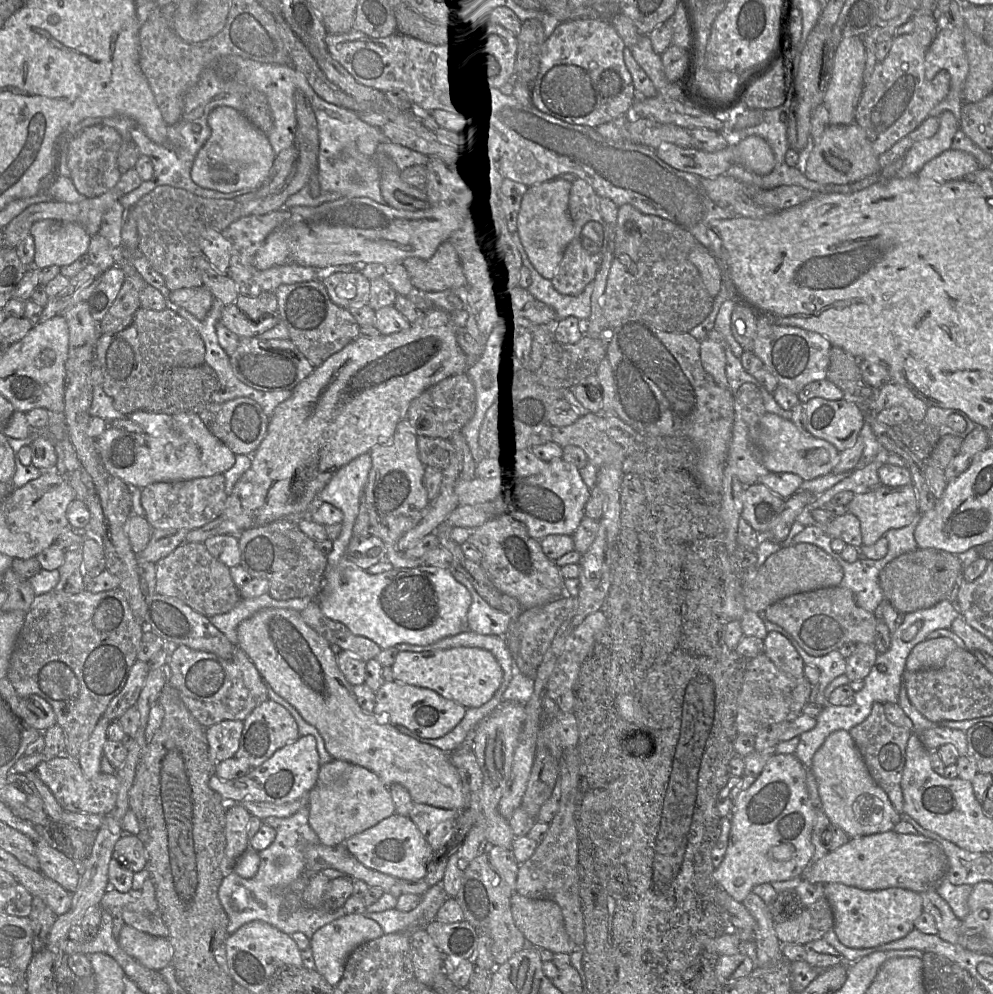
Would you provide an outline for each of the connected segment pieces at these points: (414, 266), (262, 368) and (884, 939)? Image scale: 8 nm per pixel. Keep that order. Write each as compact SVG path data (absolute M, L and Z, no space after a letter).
M449 240L442 242L430 259L409 257L403 264L414 289L421 293L468 286L460 259Z
M256 336L239 338L238 346L229 355L229 362L235 376L247 386L260 391L293 390L302 380L311 374L314 367L298 350L288 347L270 348L270 342L276 338L259 340Z
M828 883L824 885L824 897L832 908L833 930L839 941L856 949L872 948L905 937L924 911L921 894L903 888L862 890L841 883Z

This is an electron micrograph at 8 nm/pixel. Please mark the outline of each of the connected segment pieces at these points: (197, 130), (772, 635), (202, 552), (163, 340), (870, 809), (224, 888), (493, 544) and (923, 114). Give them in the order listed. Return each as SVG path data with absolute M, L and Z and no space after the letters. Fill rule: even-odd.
M201 72L198 82L184 95L181 119L174 125L168 125L168 139L166 143L155 143L139 125L130 132L131 139L138 146L140 153L151 159L154 174L150 180L143 181L139 187L119 199L126 210L132 209L141 197L160 185L170 185L175 188L185 189L195 195L210 199L232 199L253 191L250 189L241 189L225 193L203 188L195 184L191 179L191 168L195 157L211 135L211 130L207 122L211 111L219 106L227 106L240 112L242 111L243 104L240 100L240 94L230 94L223 90L223 83L219 82L214 76L208 77L203 76L203 74Z
M769 631L763 644L764 653L778 669L795 678L804 676L804 661L784 635Z
M185 542L155 565L157 593L178 598L206 617L225 614L242 599L230 575L230 568L213 557L203 543Z
M139 307L125 329L99 336L95 345L95 363L100 365L103 372L103 391L112 399L115 409L127 415L145 409L159 373L172 367L194 367L205 363L205 345L194 327L173 310L165 308L156 311Z
M837 730L826 738L813 757L811 771L817 782L822 811L850 838L892 831L903 820L887 793L870 775L848 731Z
M309 806L302 807L286 818L269 816L263 819L262 823L274 828L276 836L266 849L258 851L260 865L257 873L252 878L243 878L231 870L223 878L218 890L219 900L229 918L228 933L235 932L248 922L261 920L288 935L301 932L310 938L320 927L346 913L343 908L326 913L314 907L302 906L288 917L282 917L282 905L286 894L290 892L290 884L306 872L304 847L320 843L309 825Z
M504 512L479 527L470 528L468 542L480 552L480 565L495 588L515 598L523 609L541 606L565 595L560 568L543 553L540 541L532 538L526 526L509 513Z
M913 33L895 36L888 55L876 64L864 87L854 122L865 131L877 156L915 130L948 95L951 77L947 71L939 71L931 81L925 76L927 50Z

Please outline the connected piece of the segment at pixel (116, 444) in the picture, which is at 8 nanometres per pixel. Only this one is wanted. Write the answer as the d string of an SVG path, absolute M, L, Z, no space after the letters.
M179 413L172 415L173 423L169 430L161 434L130 433L110 425L96 439L96 447L105 469L120 478L130 487L140 489L157 482L176 482L223 474L235 463L235 454L216 438L200 419L199 414Z

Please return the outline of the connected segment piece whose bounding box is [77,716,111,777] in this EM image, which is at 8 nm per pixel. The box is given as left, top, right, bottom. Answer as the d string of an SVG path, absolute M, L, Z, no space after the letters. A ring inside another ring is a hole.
M102 716L91 736L81 746L77 760L87 777L94 777L101 772L103 747L107 741L107 728L110 723L110 720Z

